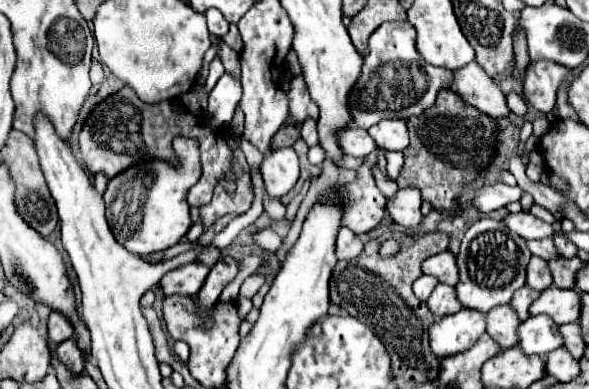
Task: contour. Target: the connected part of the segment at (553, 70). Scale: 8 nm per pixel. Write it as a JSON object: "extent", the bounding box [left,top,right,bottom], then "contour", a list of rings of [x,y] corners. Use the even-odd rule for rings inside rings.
{"extent":[524,61,568,113],"contour":[[[532,61],[524,71],[524,99],[542,113],[550,113],[556,105],[558,85],[568,75],[568,69],[554,61]]]}

